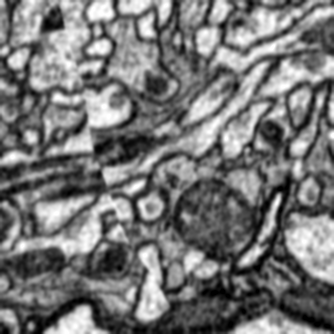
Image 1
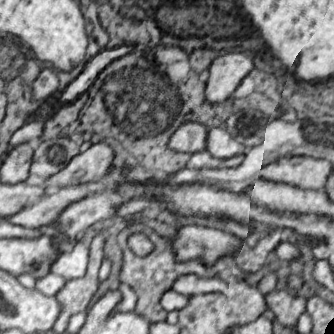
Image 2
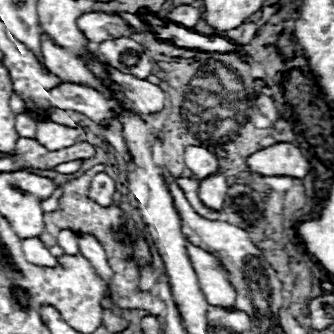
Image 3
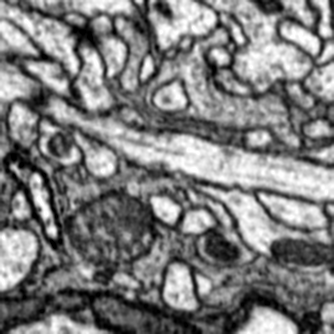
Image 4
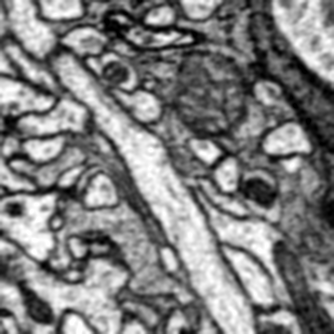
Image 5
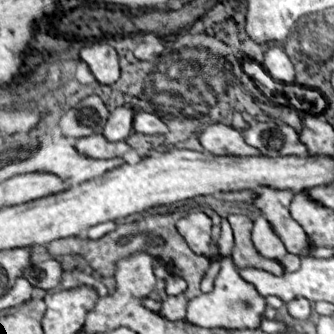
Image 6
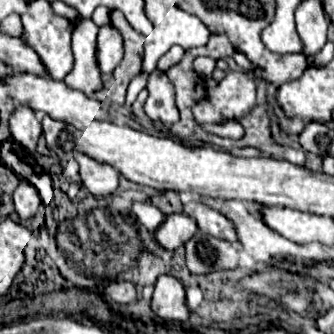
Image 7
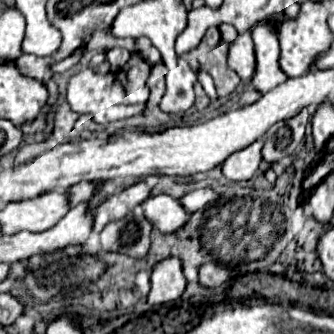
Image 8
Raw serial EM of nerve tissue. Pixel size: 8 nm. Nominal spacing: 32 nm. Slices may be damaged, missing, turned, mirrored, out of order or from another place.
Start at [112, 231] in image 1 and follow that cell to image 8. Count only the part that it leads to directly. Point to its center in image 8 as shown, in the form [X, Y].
[166, 213]

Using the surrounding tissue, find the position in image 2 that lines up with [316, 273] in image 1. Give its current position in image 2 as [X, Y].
[71, 8]

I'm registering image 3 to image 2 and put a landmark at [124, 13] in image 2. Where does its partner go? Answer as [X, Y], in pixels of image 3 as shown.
[283, 41]

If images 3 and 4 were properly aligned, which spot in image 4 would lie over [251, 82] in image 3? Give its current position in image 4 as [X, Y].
[98, 267]

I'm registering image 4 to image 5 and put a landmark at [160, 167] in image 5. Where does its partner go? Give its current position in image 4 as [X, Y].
[164, 160]

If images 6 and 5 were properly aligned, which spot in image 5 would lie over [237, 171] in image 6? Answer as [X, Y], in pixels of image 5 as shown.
[114, 117]

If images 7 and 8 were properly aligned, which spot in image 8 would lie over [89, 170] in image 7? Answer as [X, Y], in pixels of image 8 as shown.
[252, 155]

